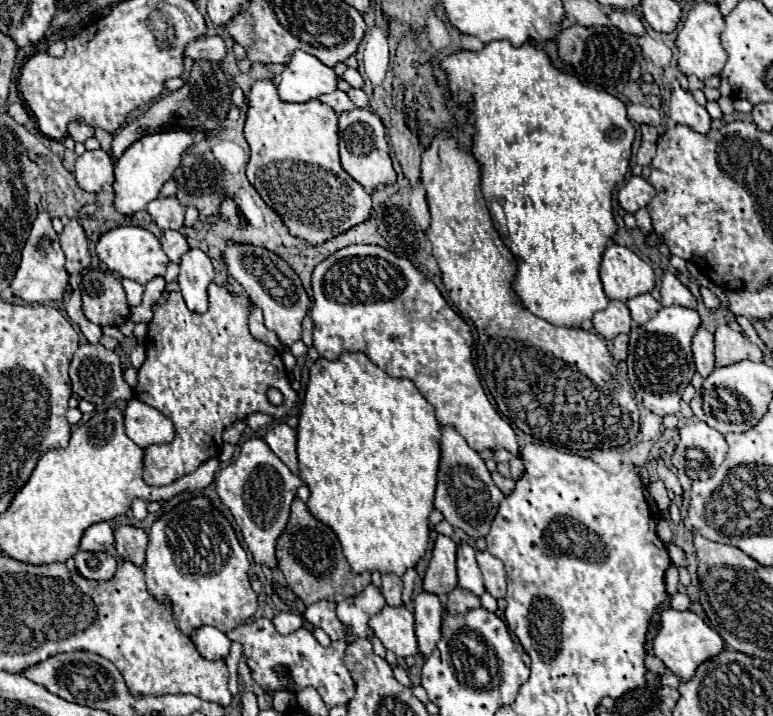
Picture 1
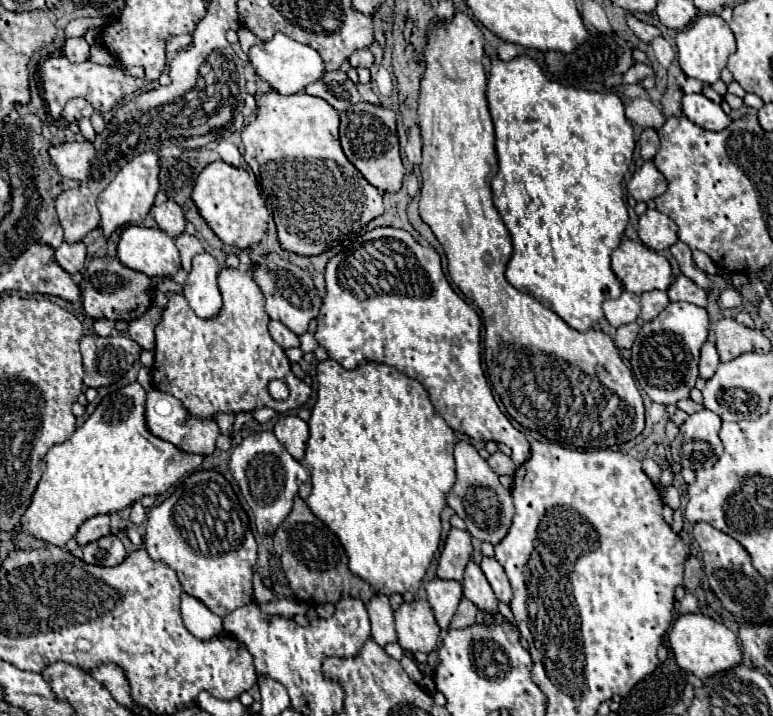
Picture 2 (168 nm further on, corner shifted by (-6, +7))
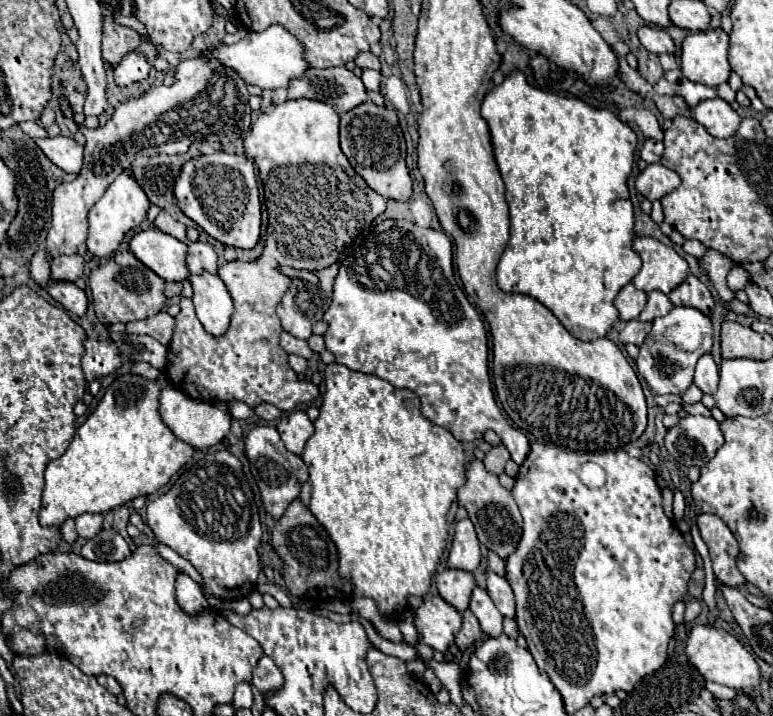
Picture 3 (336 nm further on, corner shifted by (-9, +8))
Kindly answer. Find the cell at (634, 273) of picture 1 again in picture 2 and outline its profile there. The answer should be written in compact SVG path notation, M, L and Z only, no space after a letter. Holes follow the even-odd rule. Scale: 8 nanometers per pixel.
M623 239L613 251L611 269L621 281L623 289L635 295L653 289L665 291L673 281L669 261L657 251L651 251L649 247L631 239Z

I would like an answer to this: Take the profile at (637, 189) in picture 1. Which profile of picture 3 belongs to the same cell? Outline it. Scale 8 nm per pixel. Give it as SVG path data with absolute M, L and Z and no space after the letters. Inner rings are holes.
M656 162L656 164L650 164L638 178L636 178L636 190L646 196L650 202L654 200L660 200L662 196L670 194L672 190L676 190L680 186L680 176L666 168L664 164Z

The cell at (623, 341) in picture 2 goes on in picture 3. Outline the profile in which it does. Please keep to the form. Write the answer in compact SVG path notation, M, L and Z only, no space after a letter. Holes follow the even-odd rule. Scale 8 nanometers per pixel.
M630 320L630 322L624 326L624 330L620 332L620 342L622 342L622 344L628 344L628 342L632 342L632 344L640 346L640 344L644 342L644 338L648 336L650 328L652 328L652 326L650 326L650 322Z

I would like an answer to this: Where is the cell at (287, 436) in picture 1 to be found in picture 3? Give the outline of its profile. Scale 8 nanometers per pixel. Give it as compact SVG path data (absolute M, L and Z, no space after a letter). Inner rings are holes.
M292 412L288 416L282 416L276 428L278 428L286 448L292 454L302 454L304 444L314 434L314 424L310 422L306 412Z

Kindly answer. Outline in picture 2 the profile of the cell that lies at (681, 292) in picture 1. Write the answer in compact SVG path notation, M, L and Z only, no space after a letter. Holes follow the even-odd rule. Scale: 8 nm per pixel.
M677 275L667 293L669 293L671 301L687 301L687 303L693 303L693 305L699 305L699 307L707 305L705 289L701 289L697 283L693 283L685 275Z

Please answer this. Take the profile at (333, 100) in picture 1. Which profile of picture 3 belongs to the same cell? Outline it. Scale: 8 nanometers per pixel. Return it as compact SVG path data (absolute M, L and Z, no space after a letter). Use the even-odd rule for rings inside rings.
M308 68L300 78L288 84L288 100L312 98L330 104L338 114L356 108L368 100L362 80L348 68Z

